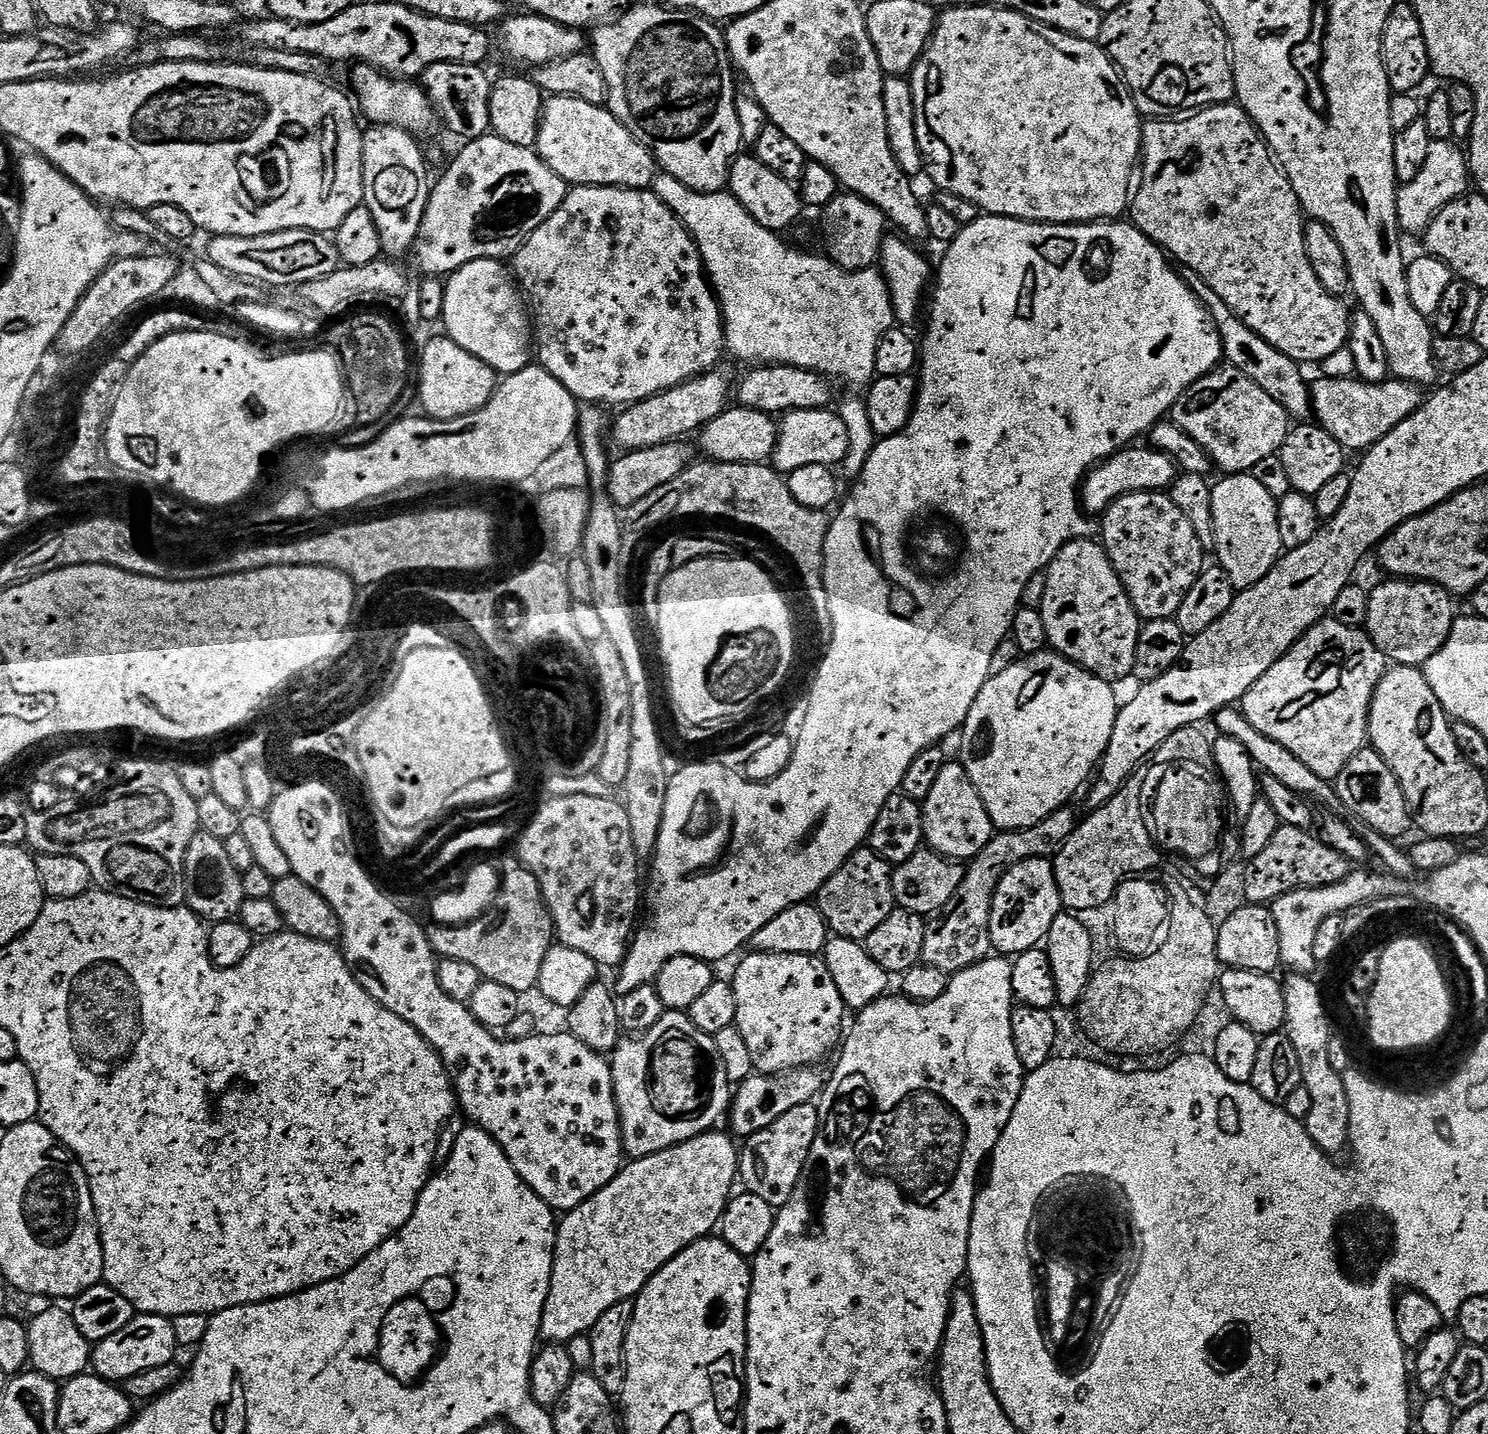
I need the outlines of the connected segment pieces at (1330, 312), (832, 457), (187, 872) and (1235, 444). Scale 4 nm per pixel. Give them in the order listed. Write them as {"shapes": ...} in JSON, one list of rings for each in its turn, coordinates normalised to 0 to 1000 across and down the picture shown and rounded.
{"shapes":[[[[826,71],[825,73],[815,73],[810,75],[807,75],[803,79],[796,80],[795,82],[774,82],[768,87],[769,99],[767,101],[767,123],[769,120],[769,126],[765,126],[762,136],[759,139],[759,153],[763,157],[767,163],[770,163],[788,182],[792,183],[795,186],[802,188],[827,213],[827,216],[837,226],[843,233],[845,233],[853,241],[862,244],[867,250],[871,252],[874,255],[879,254],[886,255],[894,247],[899,247],[899,244],[906,242],[907,234],[907,217],[903,213],[904,210],[900,206],[894,205],[886,195],[886,191],[883,191],[883,185],[880,185],[880,180],[878,174],[878,166],[876,160],[878,158],[878,149],[874,144],[874,139],[871,137],[871,134],[868,132],[868,128],[866,126],[862,116],[856,111],[856,107],[853,103],[849,96],[847,94],[847,90],[844,89],[843,84],[839,82],[833,72]]],[[[556,285],[547,286],[536,286],[526,288],[522,303],[522,315],[519,317],[518,323],[522,329],[529,331],[537,328],[539,325],[560,325],[567,324],[570,319],[570,298],[569,294],[561,287]]],[[[132,580],[128,587],[128,593],[125,593],[124,612],[125,632],[131,639],[142,644],[148,644],[151,642],[158,642],[161,639],[161,633],[165,628],[163,621],[164,609],[161,608],[155,601],[150,586],[143,584],[142,582],[138,580]]],[[[821,255],[813,262],[809,262],[802,269],[800,269],[792,278],[788,285],[787,292],[808,314],[810,314],[818,327],[823,331],[839,331],[848,319],[853,319],[860,316],[867,301],[866,287],[845,266],[837,264],[835,258],[827,255]]]]}

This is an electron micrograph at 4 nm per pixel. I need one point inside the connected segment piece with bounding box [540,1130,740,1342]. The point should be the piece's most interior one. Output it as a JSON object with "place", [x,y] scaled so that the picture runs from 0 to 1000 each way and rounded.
{"place":[408,870]}

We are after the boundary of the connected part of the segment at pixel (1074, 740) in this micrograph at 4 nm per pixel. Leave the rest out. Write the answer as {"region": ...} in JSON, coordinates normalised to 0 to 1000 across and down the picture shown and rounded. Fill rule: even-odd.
{"region":[[[701,453],[694,457],[689,457],[679,467],[673,467],[673,470],[665,471],[664,475],[660,478],[657,487],[655,487],[655,492],[652,492],[652,498],[649,501],[644,514],[645,522],[648,524],[647,532],[649,540],[652,540],[652,545],[655,545],[655,551],[660,556],[663,562],[663,568],[665,568],[667,575],[670,578],[681,580],[685,577],[692,577],[698,573],[700,573],[706,568],[708,568],[712,563],[716,563],[718,560],[718,557],[728,548],[732,546],[731,540],[737,538],[738,533],[742,529],[742,524],[746,517],[746,512],[749,512],[749,503],[751,496],[751,488],[750,491],[750,483],[745,475],[738,473],[734,469],[726,466],[720,460],[716,460],[712,455],[706,453]]]}

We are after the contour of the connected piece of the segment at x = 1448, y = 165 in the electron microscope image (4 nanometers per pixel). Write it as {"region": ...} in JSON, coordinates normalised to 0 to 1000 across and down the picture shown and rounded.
{"region":[[[963,98],[961,107],[958,110],[958,116],[956,116],[953,124],[950,124],[950,127],[943,129],[938,135],[940,155],[942,160],[944,162],[956,163],[959,162],[962,156],[962,153],[972,143],[987,133],[987,128],[988,131],[988,118],[985,104],[976,98]]]}

